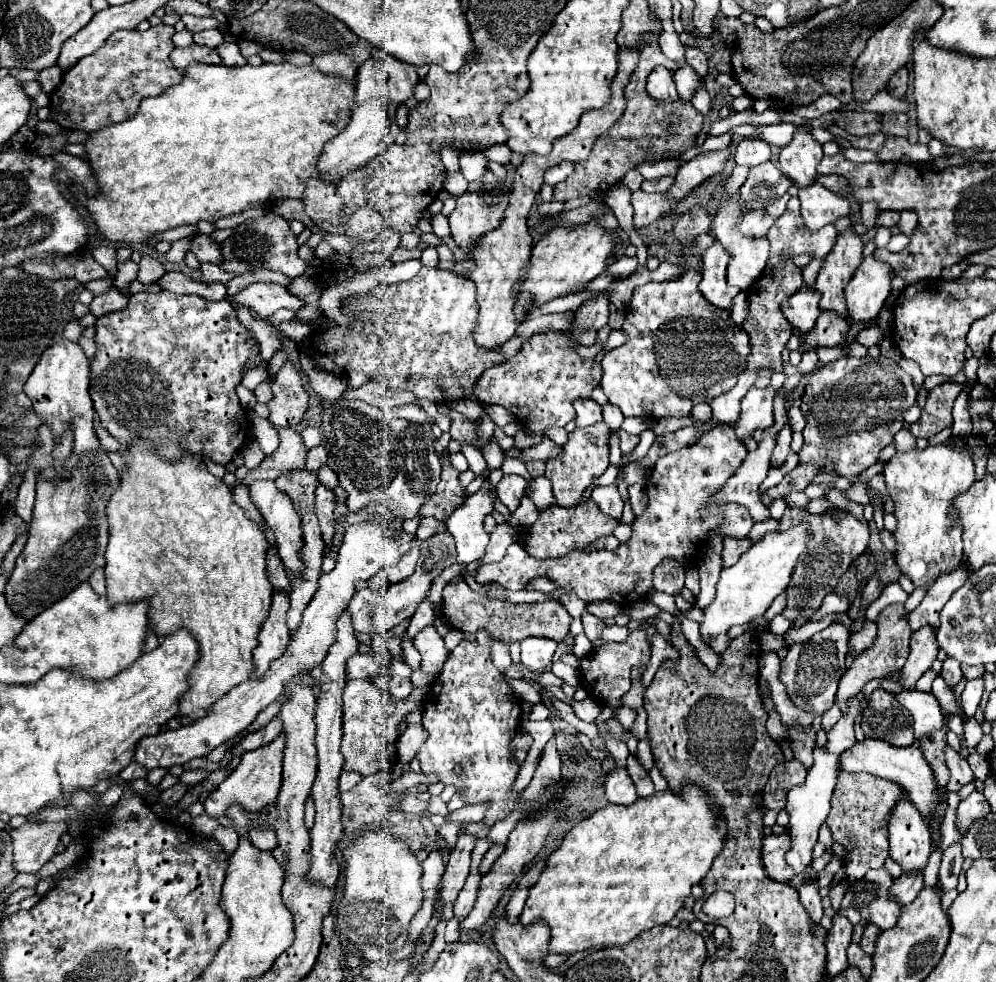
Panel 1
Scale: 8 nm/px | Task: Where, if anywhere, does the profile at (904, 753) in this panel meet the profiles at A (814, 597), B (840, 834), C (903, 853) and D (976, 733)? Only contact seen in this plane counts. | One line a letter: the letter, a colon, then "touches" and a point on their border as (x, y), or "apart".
A: apart
B: touches (877, 776)
C: touches (917, 808)
D: apart

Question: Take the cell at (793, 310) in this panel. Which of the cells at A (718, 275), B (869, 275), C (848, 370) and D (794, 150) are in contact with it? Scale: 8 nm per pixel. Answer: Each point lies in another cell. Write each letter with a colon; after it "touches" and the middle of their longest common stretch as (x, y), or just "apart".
A: apart
B: apart
C: apart
D: apart

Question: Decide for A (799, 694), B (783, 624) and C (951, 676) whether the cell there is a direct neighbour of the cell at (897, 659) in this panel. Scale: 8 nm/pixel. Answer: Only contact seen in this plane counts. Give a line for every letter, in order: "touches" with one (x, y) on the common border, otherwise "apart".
A: touches (837, 685)
B: apart
C: apart

